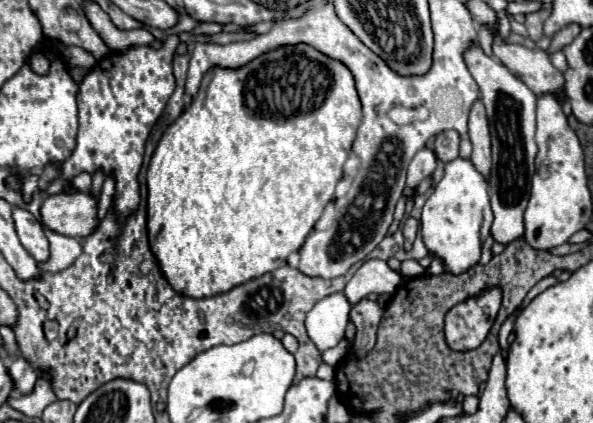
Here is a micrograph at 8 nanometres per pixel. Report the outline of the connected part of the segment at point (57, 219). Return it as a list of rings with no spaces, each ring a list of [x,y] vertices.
[[[76,190],[46,196],[40,212],[44,226],[72,238],[88,238],[100,224],[98,196],[90,192]]]

